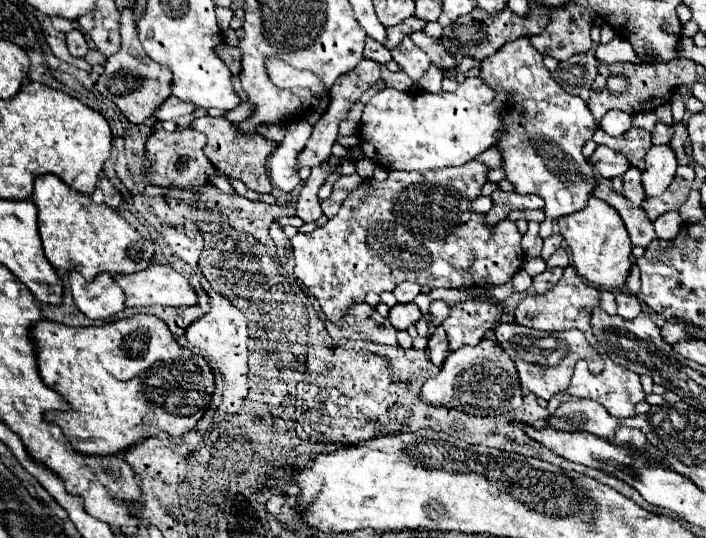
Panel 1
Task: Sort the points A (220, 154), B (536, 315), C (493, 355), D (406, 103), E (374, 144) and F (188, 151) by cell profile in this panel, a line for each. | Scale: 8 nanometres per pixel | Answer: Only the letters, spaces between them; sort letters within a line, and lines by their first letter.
A
B
C
D E
F

